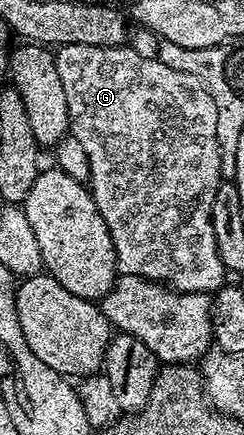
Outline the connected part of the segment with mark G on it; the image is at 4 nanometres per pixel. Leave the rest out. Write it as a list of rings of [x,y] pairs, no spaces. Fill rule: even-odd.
[[[62,45],[56,50],[55,56],[59,67],[59,79],[63,79],[63,92],[67,94],[69,133],[75,139],[79,139],[83,151],[87,151],[89,164],[87,185],[99,207],[99,215],[103,215],[103,223],[107,223],[107,231],[111,231],[118,270],[121,273],[145,277],[148,281],[167,283],[170,289],[179,293],[212,294],[220,289],[226,284],[227,271],[215,247],[215,231],[211,231],[211,202],[215,200],[215,191],[222,183],[221,156],[215,131],[217,112],[207,87],[195,75],[187,75],[187,71],[175,71],[175,67],[167,67],[167,63],[157,59],[143,59],[143,55],[139,55],[134,49],[120,45],[115,47]]]

